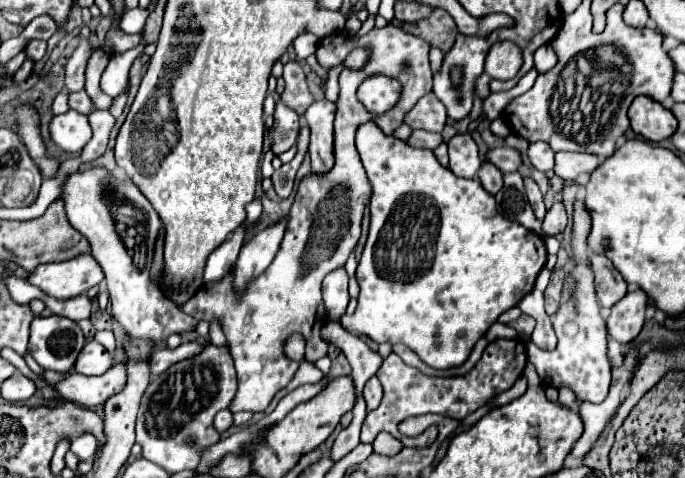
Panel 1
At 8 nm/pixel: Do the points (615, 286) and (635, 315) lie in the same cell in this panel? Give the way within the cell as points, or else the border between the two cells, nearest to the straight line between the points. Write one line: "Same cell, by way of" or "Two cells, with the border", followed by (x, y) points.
Two cells, with the border (607, 313), (610, 311), (611, 306), (619, 302), (619, 300), (621, 300), (621, 298), (623, 298), (623, 296), (625, 296), (625, 294), (630, 289)

